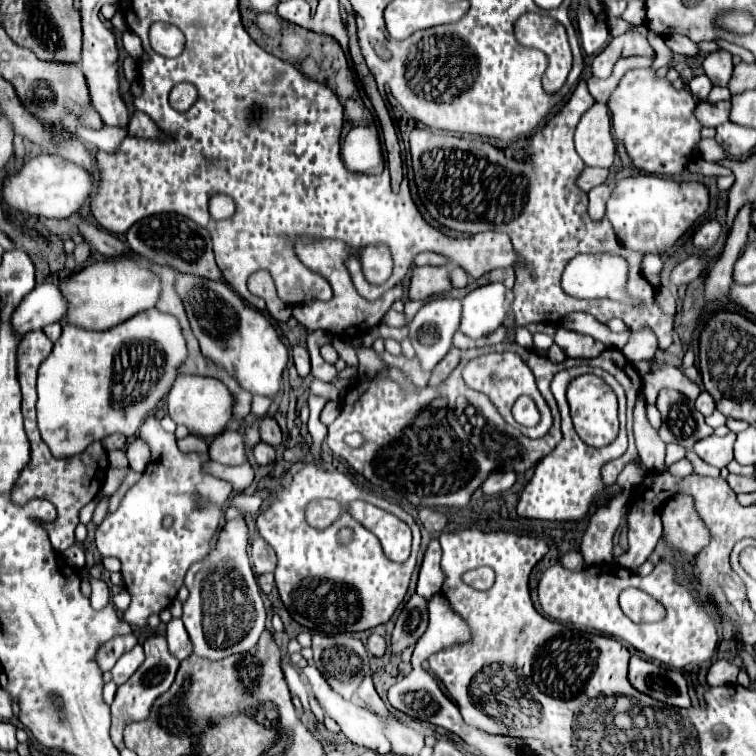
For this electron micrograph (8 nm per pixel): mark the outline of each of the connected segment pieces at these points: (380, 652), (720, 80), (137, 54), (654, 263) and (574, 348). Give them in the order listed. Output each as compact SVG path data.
M371 633L371 635L369 635L369 641L367 641L367 649L369 649L375 657L383 657L385 651L387 651L387 643L385 643L385 639L383 639L381 635Z
M717 49L717 51L709 53L703 61L703 69L705 69L705 75L713 81L713 85L727 87L727 83L731 79L731 73L733 73L731 53L723 51L723 49Z
M125 31L121 39L123 39L123 47L125 47L125 51L127 51L133 59L141 59L141 55L143 55L141 39L139 39L135 33L131 33L131 31Z
M645 255L641 261L641 275L647 277L649 273L659 273L663 267L661 257L659 255Z
M563 327L557 329L555 333L555 343L563 349L563 353L567 357L585 357L585 359L593 359L597 357L601 351L605 351L605 345L601 341L595 341L589 335L581 335L575 331L567 331Z

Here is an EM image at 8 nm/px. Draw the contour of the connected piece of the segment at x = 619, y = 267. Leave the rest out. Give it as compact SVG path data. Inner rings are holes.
M577 255L573 257L561 277L563 291L573 299L617 299L625 303L633 303L633 299L625 293L627 283L627 263L617 255Z

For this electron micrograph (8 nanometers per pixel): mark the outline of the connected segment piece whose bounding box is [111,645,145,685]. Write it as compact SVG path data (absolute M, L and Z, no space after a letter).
M135 645L131 651L127 651L127 653L115 663L115 667L111 669L111 673L113 673L113 683L115 683L115 685L123 685L123 683L139 669L139 665L143 663L143 659L145 659L145 655L143 655L143 647L141 647L141 645Z

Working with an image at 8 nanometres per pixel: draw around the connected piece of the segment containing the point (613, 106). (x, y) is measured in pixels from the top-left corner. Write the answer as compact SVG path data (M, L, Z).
M649 67L629 71L607 103L613 121L613 133L621 143L625 143L633 165L655 175L683 173L691 161L693 147L701 139L701 123L693 115L695 105L697 101L691 92L671 87L665 77L659 79Z

